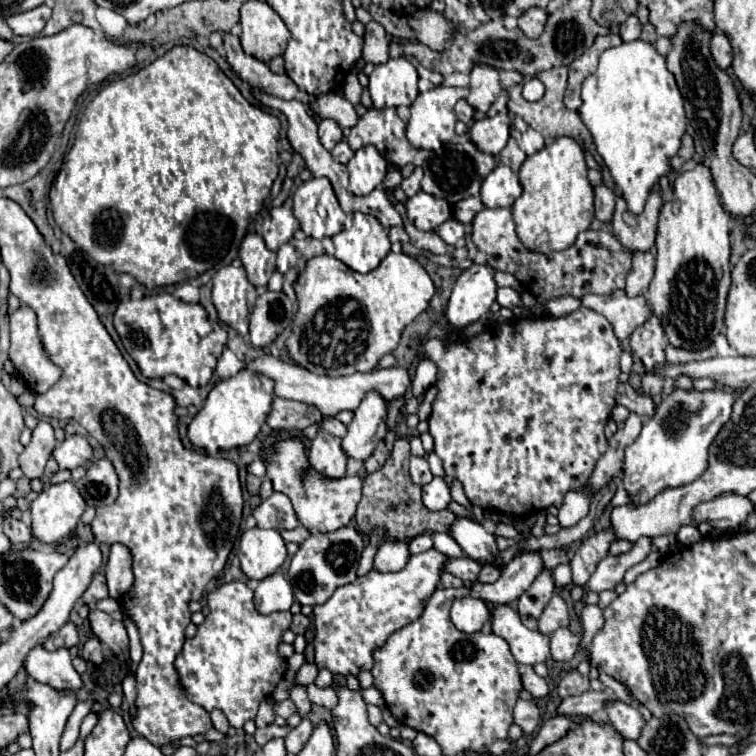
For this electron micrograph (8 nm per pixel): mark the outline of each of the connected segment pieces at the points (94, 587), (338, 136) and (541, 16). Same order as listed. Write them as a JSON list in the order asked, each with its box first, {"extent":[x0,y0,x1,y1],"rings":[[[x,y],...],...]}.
[{"extent":[79,572,109,606],"rings":[[[97,572],[93,582],[89,584],[89,588],[85,590],[85,594],[81,596],[79,604],[89,604],[89,606],[95,606],[97,600],[103,600],[103,598],[109,598],[109,592],[107,592],[107,582],[105,582],[105,574]]]},{"extent":[319,120,343,150],"rings":[[[321,120],[321,124],[319,124],[319,140],[327,150],[333,150],[333,146],[343,140],[343,132],[333,120]]]},{"extent":[519,8,547,38],"rings":[[[531,8],[519,16],[519,28],[527,38],[539,38],[547,22],[547,12],[543,8]]]}]

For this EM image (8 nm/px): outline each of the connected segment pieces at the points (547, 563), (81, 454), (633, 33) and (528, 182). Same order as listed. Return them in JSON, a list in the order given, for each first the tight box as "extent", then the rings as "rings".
[{"extent":[537,548,567,570],"rings":[[[541,548],[537,552],[543,560],[543,568],[547,568],[547,570],[555,570],[559,564],[567,562],[567,552],[563,552],[563,550],[545,550],[545,548]]]},{"extent":[53,436,93,470],"rings":[[[67,436],[61,446],[53,450],[53,456],[61,470],[73,470],[77,466],[85,466],[93,458],[93,448],[87,440],[87,436]]]},{"extent":[619,16,641,42],"rings":[[[629,16],[623,24],[621,24],[621,28],[619,28],[621,32],[621,40],[623,42],[633,42],[633,40],[639,40],[639,36],[641,36],[641,22],[637,20],[637,16]]]},{"extent":[511,136,593,252],"rings":[[[561,136],[533,156],[527,156],[519,170],[523,194],[511,206],[519,240],[531,252],[559,252],[575,244],[577,234],[593,220],[593,188],[587,180],[583,150],[575,140]]]}]

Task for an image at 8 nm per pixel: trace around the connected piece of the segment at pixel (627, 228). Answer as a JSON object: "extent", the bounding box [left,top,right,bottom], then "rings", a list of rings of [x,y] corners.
{"extent":[611,192,661,252],"rings":[[[651,192],[643,214],[631,216],[631,212],[627,212],[625,200],[617,198],[615,220],[611,224],[611,230],[615,238],[623,244],[623,248],[627,248],[629,252],[649,252],[655,246],[655,230],[661,206],[661,196]]]}

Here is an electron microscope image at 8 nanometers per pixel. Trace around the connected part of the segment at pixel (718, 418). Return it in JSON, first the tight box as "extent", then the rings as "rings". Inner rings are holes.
{"extent":[623,390,737,504],"rings":[[[673,390],[657,404],[655,416],[651,416],[639,438],[625,450],[623,484],[631,504],[647,504],[659,492],[685,486],[703,474],[703,468],[707,468],[707,450],[711,440],[729,420],[735,396],[737,394],[729,394],[727,390]]]}

